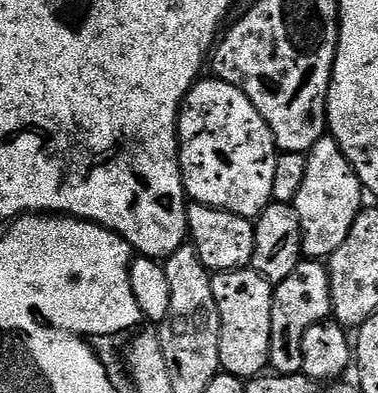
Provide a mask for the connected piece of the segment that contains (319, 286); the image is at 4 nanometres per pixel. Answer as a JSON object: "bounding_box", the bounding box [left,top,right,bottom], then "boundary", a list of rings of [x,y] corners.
{"bounding_box":[269,260,331,374],"boundary":[[[300,260],[297,268],[285,276],[274,287],[271,299],[273,300],[273,328],[271,329],[271,343],[269,352],[270,369],[277,374],[298,374],[303,369],[301,360],[301,340],[313,324],[328,321],[331,312],[331,285],[327,275],[326,265],[321,261],[307,262]]]}

